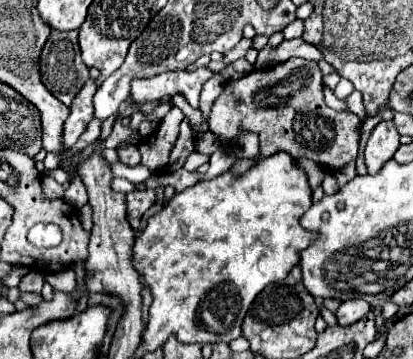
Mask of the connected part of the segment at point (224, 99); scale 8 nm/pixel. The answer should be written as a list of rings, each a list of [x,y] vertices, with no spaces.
[[[290,58],[272,68],[252,70],[250,74],[230,80],[224,92],[210,108],[208,126],[226,146],[242,132],[256,132],[262,156],[288,152],[292,158],[308,158],[328,170],[340,170],[356,160],[360,134],[356,130],[358,116],[352,112],[336,112],[326,106],[322,94],[322,72],[316,62]]]

